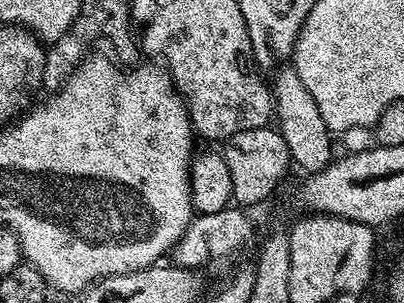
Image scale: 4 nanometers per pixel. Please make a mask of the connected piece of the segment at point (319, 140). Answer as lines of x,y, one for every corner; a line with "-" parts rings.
282,66
273,73
272,99
274,101
274,116
278,133
288,142
291,161
303,168
303,173
319,172
321,168
327,168
332,159
330,153
330,139
332,133
330,127
324,122
319,108
316,106
312,94
308,94
308,86
300,82
300,74
292,66

